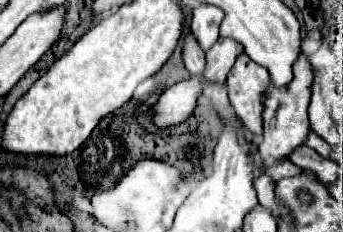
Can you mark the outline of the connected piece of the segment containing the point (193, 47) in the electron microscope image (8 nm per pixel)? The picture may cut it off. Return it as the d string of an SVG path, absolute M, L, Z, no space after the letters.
M188 32L186 40L184 40L184 46L182 46L182 60L184 60L184 66L188 68L188 72L192 74L200 74L204 70L204 50L194 42L194 34Z

